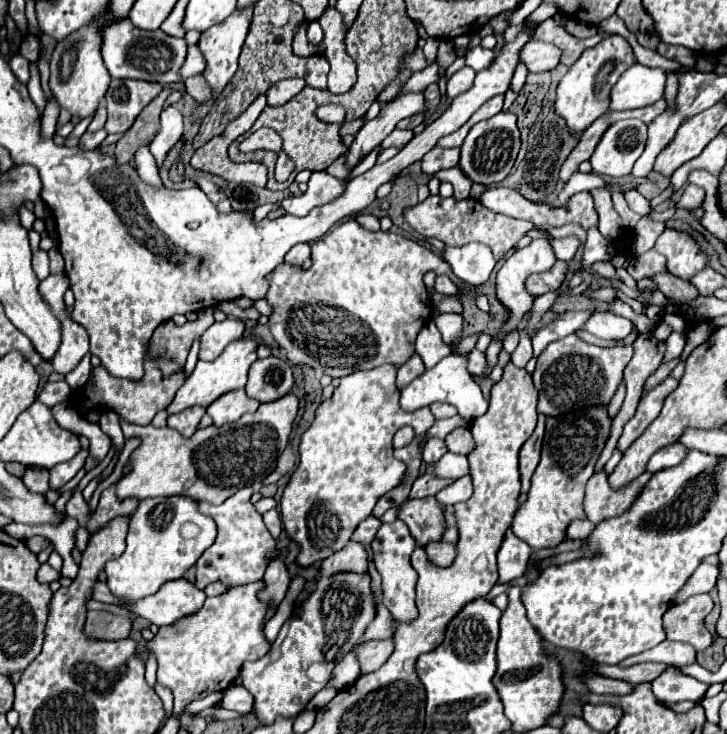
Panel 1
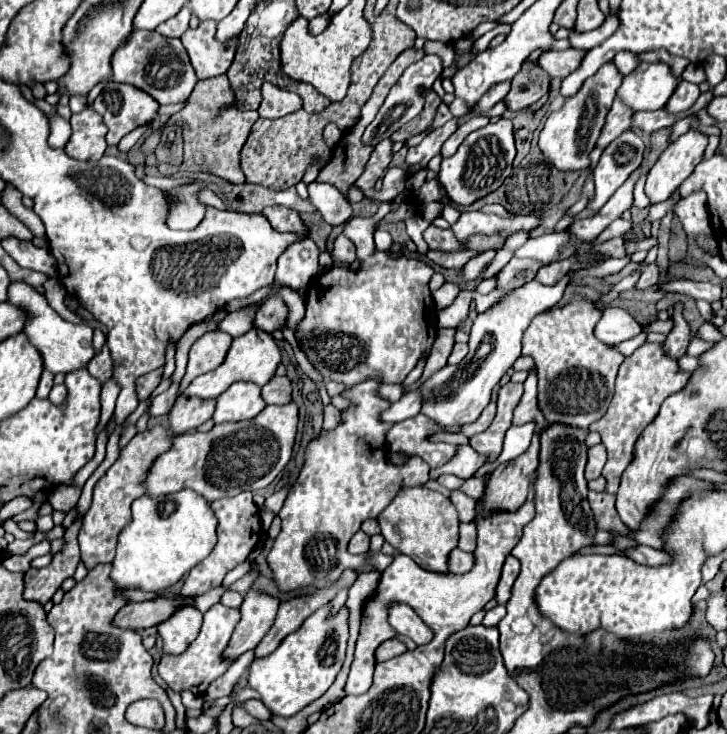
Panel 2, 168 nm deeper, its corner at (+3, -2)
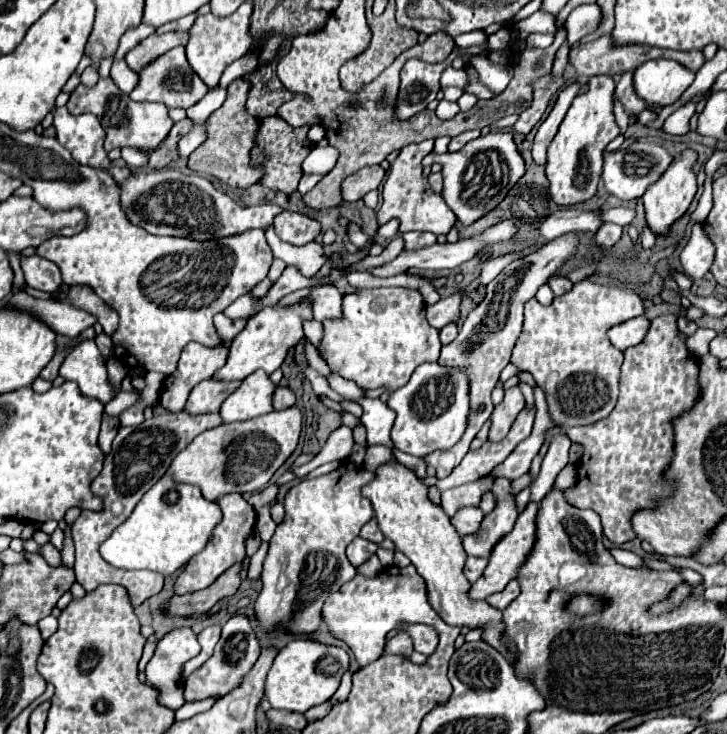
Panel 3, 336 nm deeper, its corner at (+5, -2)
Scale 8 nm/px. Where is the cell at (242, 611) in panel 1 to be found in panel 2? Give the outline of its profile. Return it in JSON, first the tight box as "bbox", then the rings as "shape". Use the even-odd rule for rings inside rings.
{"bbox":[158,604,238,694],"shape":[[[214,604],[206,614],[204,614],[204,624],[202,624],[202,630],[198,634],[198,638],[192,642],[190,650],[186,650],[186,654],[180,654],[180,656],[162,656],[162,662],[158,666],[158,672],[162,676],[162,680],[176,692],[182,692],[182,690],[190,690],[194,694],[204,694],[208,684],[212,680],[216,680],[218,676],[222,676],[230,662],[226,662],[222,658],[222,650],[226,646],[226,640],[230,638],[230,632],[234,632],[234,626],[238,624],[238,610],[232,610],[224,604]]]}

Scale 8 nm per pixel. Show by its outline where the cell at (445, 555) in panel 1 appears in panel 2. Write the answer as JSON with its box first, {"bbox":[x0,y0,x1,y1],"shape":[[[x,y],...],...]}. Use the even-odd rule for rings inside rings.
{"bbox":[450,548,474,574],"shape":[[[460,548],[454,550],[454,554],[450,554],[450,572],[452,574],[466,574],[470,572],[474,566],[474,554],[462,552]]]}

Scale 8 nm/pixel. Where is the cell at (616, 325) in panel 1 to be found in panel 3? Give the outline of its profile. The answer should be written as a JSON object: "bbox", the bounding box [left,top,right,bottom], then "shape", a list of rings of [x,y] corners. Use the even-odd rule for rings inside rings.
{"bbox":[608,316,650,350],"shape":[[[636,316],[628,322],[620,322],[612,328],[608,328],[608,338],[618,350],[626,350],[626,348],[642,342],[648,326],[650,326],[650,320],[646,316]]]}

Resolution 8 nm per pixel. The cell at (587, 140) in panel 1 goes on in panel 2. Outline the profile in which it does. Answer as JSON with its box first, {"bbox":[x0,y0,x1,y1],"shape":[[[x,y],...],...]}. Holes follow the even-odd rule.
{"bbox":[598,96,634,146],"shape":[[[618,96],[614,98],[614,104],[610,108],[610,114],[606,118],[606,130],[602,130],[602,138],[598,140],[598,146],[608,146],[618,136],[622,136],[632,126],[634,110],[628,108]]]}

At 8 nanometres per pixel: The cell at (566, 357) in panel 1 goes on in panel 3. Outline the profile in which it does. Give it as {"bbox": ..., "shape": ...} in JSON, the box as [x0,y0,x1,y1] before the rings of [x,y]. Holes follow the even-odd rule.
{"bbox":[512,280,644,428],"shape":[[[588,280],[574,284],[570,292],[554,298],[550,306],[542,306],[536,298],[526,302],[524,328],[512,350],[512,364],[520,370],[530,372],[536,384],[544,390],[548,402],[548,414],[554,424],[560,424],[564,428],[586,426],[610,414],[618,398],[618,376],[622,366],[622,352],[610,344],[606,330],[618,322],[630,320],[640,314],[644,314],[644,302],[632,290],[600,286]]]}

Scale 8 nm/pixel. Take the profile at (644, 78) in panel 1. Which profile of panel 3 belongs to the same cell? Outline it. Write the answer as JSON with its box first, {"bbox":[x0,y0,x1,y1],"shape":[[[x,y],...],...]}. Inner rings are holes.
{"bbox":[634,60,694,106],"shape":[[[648,60],[634,70],[634,90],[648,106],[674,104],[692,80],[694,72],[674,60]]]}

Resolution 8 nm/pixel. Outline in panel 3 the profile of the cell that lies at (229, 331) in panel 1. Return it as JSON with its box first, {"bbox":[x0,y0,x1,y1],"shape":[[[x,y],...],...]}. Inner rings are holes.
{"bbox":[160,342,228,412],"shape":[[[190,342],[180,356],[178,370],[164,380],[160,392],[160,404],[170,412],[180,412],[186,404],[190,390],[202,382],[212,378],[216,370],[226,364],[228,346],[200,346],[198,342]]]}

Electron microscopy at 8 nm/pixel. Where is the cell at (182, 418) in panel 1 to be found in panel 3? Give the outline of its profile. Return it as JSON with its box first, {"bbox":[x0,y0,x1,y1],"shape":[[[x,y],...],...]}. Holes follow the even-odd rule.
{"bbox":[184,378,240,416],"shape":[[[214,378],[204,380],[200,384],[196,384],[188,396],[188,402],[184,406],[184,410],[192,416],[196,414],[210,414],[210,412],[218,412],[220,404],[232,394],[232,390],[238,386],[240,382],[218,382]]]}

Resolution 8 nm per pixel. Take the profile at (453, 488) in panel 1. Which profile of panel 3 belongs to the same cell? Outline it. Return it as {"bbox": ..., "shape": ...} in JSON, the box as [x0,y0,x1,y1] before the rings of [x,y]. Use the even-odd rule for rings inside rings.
{"bbox":[452,506,484,536],"shape":[[[464,506],[452,516],[452,524],[456,526],[460,536],[466,536],[466,534],[474,534],[480,528],[482,518],[484,514],[478,506]]]}

